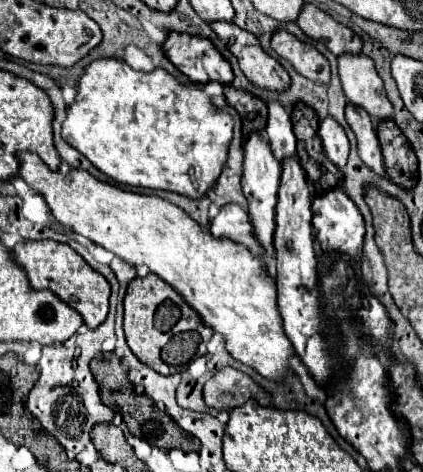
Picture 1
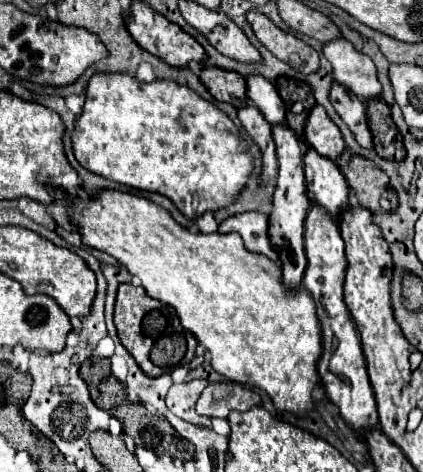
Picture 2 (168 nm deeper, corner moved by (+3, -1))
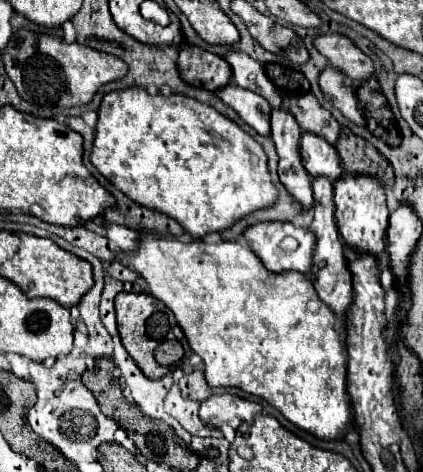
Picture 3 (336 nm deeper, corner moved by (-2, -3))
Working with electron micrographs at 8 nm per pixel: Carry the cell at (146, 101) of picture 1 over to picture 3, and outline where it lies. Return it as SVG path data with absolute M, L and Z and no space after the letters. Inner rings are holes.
M127 88L105 94L99 108L91 164L115 188L131 200L137 200L137 204L145 204L147 208L157 208L157 212L173 216L195 240L209 232L227 230L247 214L277 204L277 188L271 182L267 156L261 144L233 120L219 114L213 106L181 94L153 96L143 88Z

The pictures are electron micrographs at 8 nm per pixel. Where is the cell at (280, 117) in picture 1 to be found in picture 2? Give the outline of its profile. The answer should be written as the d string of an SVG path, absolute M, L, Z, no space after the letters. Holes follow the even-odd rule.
M250 76L246 78L248 84L248 98L262 110L264 118L274 126L274 124L286 124L286 106L276 92L274 84L270 84L262 76Z

